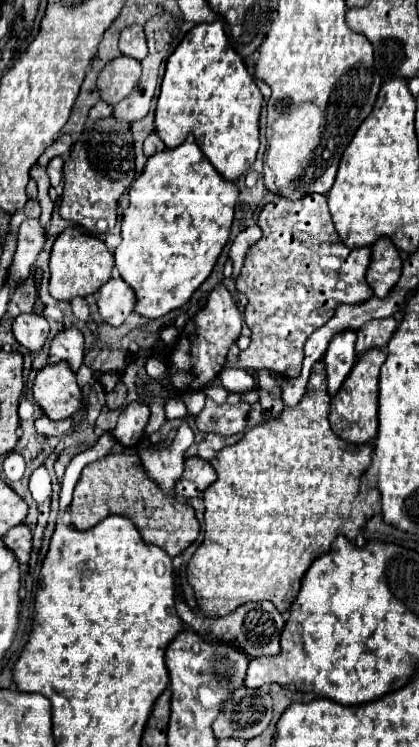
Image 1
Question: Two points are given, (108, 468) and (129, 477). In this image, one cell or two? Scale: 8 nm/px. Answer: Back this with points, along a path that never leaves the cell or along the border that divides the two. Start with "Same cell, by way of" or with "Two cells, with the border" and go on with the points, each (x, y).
Same cell, by way of (115, 480)

